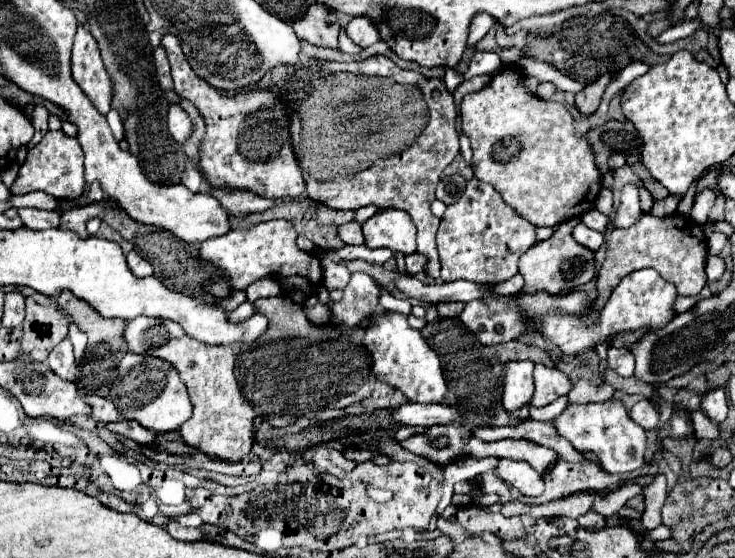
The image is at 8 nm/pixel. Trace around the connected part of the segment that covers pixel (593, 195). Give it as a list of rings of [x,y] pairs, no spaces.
[[[507,66],[499,70],[487,86],[479,92],[471,92],[461,102],[461,132],[471,140],[473,160],[471,166],[493,166],[493,176],[487,180],[503,200],[525,216],[535,226],[555,226],[569,218],[585,214],[601,192],[601,174],[595,166],[595,154],[587,136],[575,134],[575,118],[561,102],[541,100],[525,86],[521,68]]]

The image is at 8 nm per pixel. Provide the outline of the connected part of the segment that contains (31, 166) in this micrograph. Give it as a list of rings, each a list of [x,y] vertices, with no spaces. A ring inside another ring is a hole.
[[[63,130],[47,132],[43,140],[29,150],[25,162],[19,168],[19,176],[11,186],[11,194],[27,194],[33,190],[41,190],[55,198],[75,200],[83,192],[83,152],[77,138],[67,136]]]

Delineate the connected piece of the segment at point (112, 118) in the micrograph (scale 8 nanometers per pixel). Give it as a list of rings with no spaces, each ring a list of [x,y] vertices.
[[[111,110],[107,116],[107,122],[109,122],[109,126],[111,126],[111,130],[113,130],[113,136],[115,136],[115,140],[123,140],[123,122],[121,122],[121,118],[119,118],[119,112],[117,110]]]

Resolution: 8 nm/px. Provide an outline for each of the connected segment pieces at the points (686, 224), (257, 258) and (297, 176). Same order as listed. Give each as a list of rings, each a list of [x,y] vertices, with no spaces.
[[[647,214],[631,228],[613,230],[607,244],[609,244],[609,252],[597,274],[597,288],[599,288],[599,296],[595,298],[597,310],[605,304],[611,290],[621,282],[623,276],[641,268],[657,270],[667,282],[677,286],[677,292],[681,296],[695,296],[707,284],[707,276],[705,276],[707,240],[701,232],[701,226],[695,224],[689,216],[655,218]]]
[[[269,220],[263,224],[253,226],[251,230],[233,230],[221,238],[205,240],[199,246],[199,258],[209,262],[219,274],[229,282],[235,290],[245,290],[249,284],[261,278],[273,278],[281,288],[287,292],[313,292],[313,280],[323,282],[323,268],[321,260],[311,254],[303,252],[295,244],[297,232],[291,222],[287,220]]]
[[[165,34],[161,44],[169,56],[175,92],[181,98],[191,100],[205,118],[207,134],[201,144],[201,170],[209,182],[213,186],[253,190],[265,198],[303,196],[305,180],[289,136],[291,108],[281,92],[281,86],[249,88],[227,96],[223,90],[217,90],[197,78],[173,34]]]

